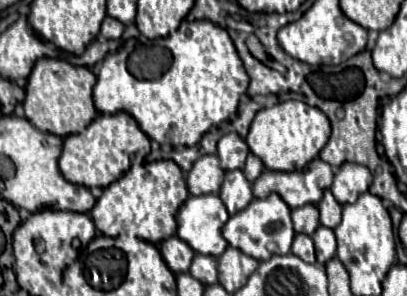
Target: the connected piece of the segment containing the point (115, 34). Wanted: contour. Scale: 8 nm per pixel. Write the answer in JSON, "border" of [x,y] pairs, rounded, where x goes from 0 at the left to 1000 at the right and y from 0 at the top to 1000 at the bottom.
{"border":[[[258,54],[253,81],[248,81],[248,122],[258,128],[292,128],[302,115],[302,81],[273,54]]]}

